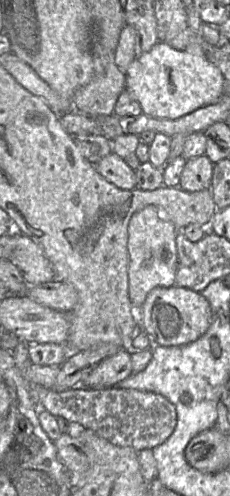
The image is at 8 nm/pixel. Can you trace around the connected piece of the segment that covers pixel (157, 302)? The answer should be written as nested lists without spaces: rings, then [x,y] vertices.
[[[176,285],[152,289],[136,313],[139,328],[150,336],[153,345],[179,346],[194,342],[208,330],[212,322],[208,300],[200,292]]]

